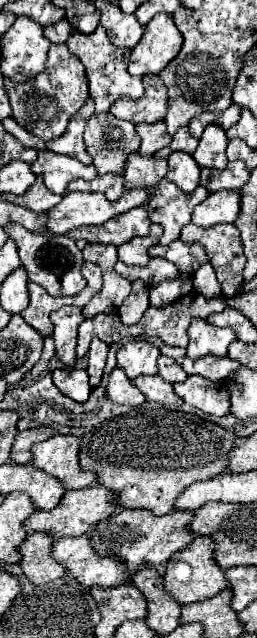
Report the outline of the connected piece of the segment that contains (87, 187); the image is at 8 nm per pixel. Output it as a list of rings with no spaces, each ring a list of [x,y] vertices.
[[[106,173],[106,175],[94,177],[92,181],[78,179],[68,185],[68,191],[98,191],[98,193],[104,193],[110,201],[116,201],[124,191],[124,177],[118,173],[116,175]]]

